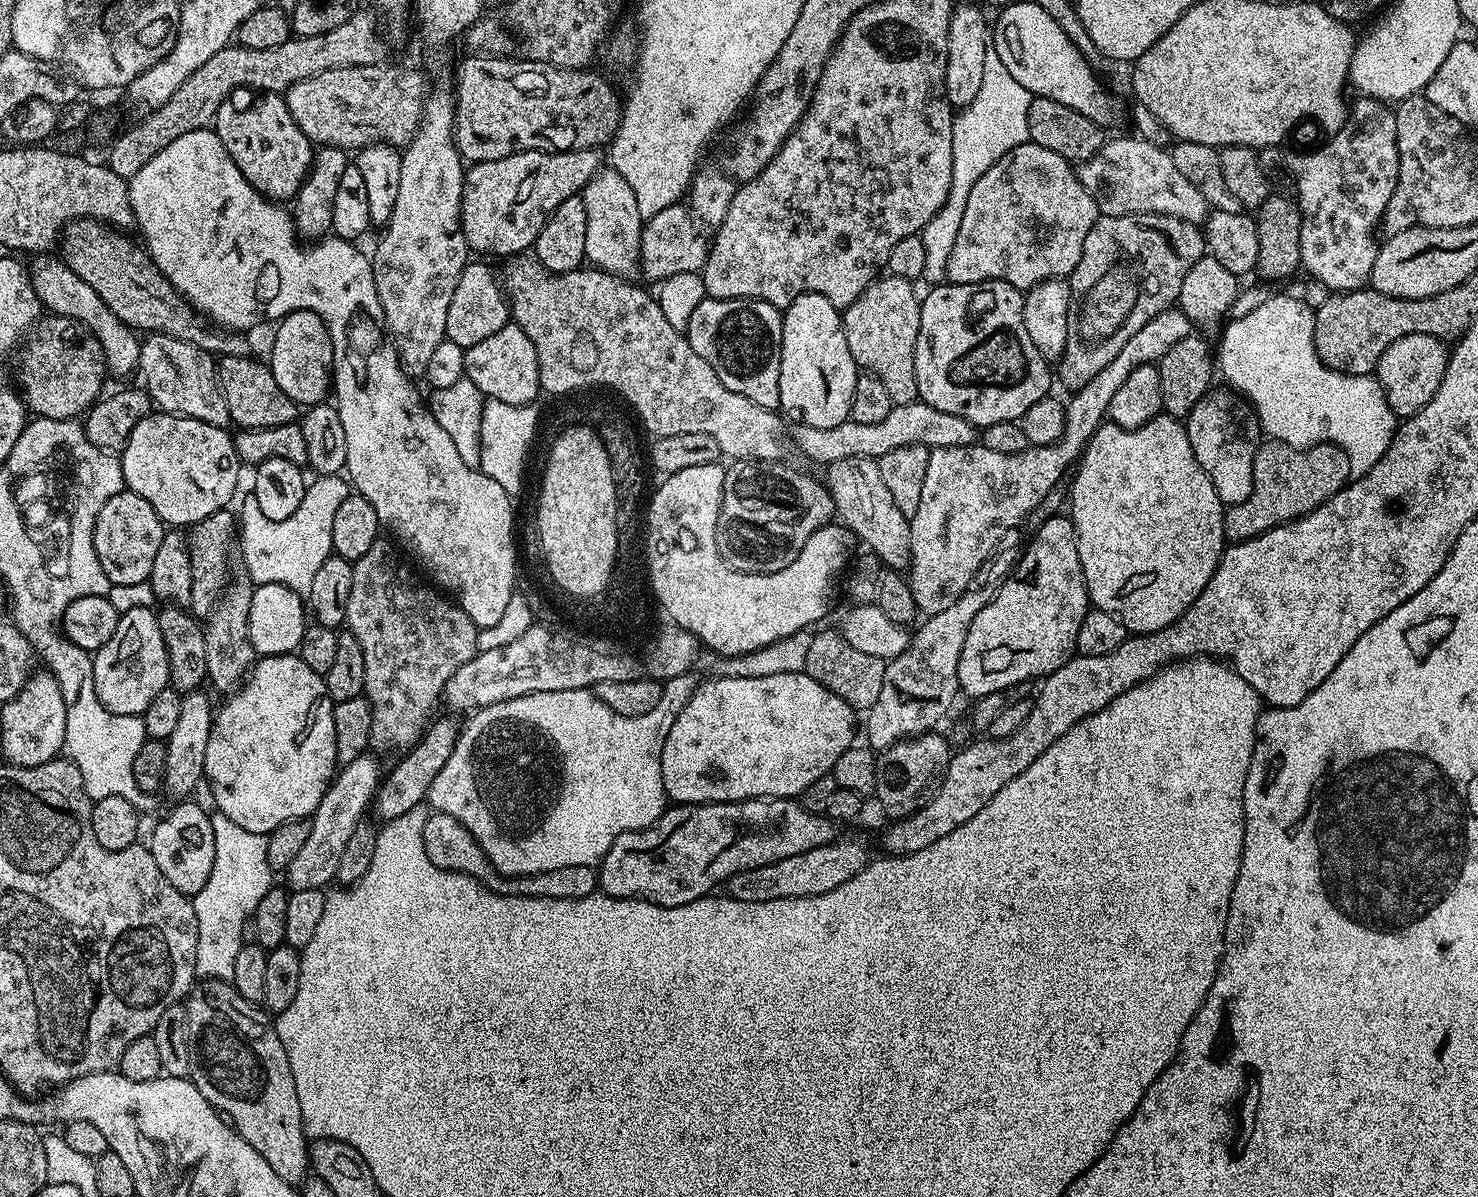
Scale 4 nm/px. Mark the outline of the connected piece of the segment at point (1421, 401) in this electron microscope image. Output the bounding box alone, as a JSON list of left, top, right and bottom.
[1375,334,1450,418]

